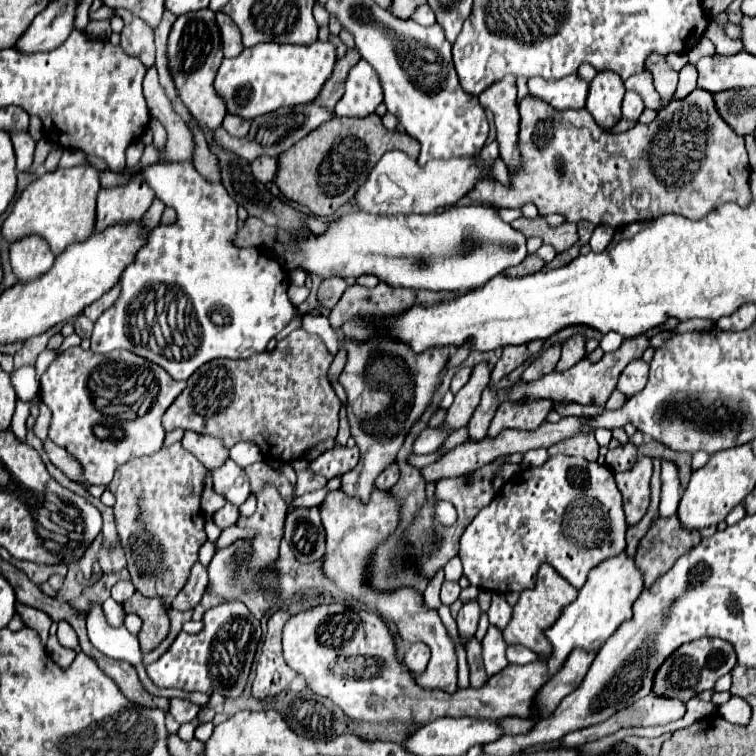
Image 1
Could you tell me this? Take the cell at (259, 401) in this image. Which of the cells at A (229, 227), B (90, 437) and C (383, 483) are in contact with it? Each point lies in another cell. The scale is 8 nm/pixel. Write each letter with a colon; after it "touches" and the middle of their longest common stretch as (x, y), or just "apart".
A: touches (227, 358)
B: touches (170, 405)
C: apart

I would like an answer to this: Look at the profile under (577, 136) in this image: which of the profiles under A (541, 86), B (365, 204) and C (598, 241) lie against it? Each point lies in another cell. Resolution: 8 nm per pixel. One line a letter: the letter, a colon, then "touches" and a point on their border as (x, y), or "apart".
A: touches (552, 105)
B: touches (477, 184)
C: touches (607, 224)

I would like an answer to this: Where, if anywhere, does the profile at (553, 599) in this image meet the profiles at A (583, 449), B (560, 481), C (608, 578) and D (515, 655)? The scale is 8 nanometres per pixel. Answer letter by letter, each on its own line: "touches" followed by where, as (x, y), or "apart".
A: apart
B: touches (556, 573)
C: touches (553, 623)
D: touches (526, 647)

